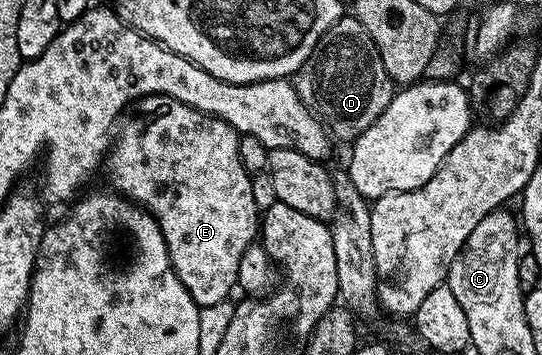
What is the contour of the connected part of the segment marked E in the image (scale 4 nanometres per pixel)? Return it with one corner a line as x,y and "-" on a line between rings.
169,95
143,97
136,108
142,114
127,116
117,126
116,136
107,152
104,173
106,169
109,188
141,205
157,219
168,247
170,266
198,306
227,300
238,284
241,256
260,233
260,211
256,199
252,199
252,177
240,159
240,135
224,119
201,113

